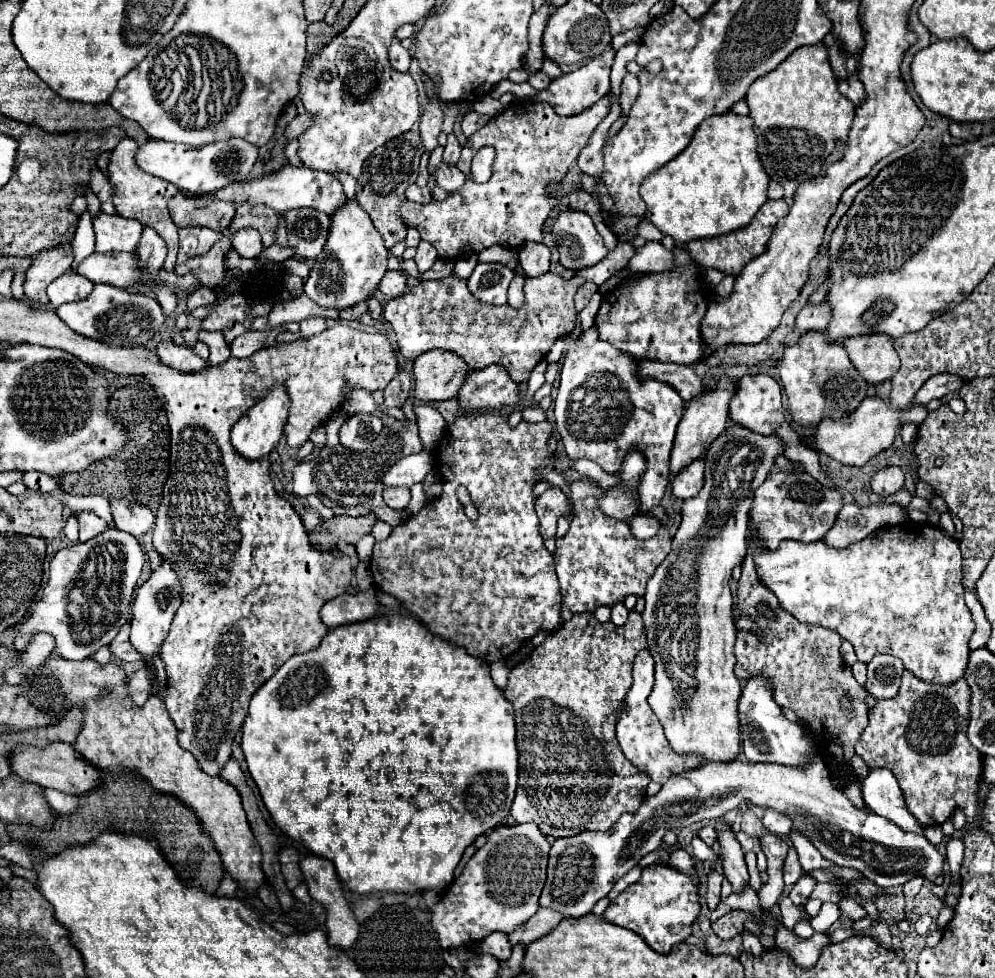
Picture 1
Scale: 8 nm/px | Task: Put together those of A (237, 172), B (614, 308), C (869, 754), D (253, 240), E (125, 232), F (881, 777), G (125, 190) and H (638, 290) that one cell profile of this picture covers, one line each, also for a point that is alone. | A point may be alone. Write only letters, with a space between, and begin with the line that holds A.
A
B H
C
D
E
F
G

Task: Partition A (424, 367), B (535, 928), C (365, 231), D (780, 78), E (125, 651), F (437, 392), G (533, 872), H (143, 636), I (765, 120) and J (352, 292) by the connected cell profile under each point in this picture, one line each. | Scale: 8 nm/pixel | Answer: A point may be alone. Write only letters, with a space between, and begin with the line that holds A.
A F
B
C J
D I
E
G
H

